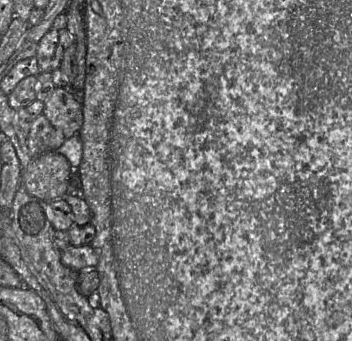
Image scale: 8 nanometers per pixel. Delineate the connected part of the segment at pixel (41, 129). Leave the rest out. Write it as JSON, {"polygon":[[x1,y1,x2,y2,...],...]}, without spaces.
{"polygon":[[41,115,33,120,26,140,33,159,43,153,57,150,66,138,44,115]]}

